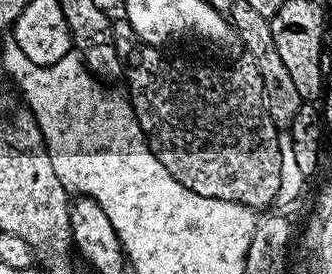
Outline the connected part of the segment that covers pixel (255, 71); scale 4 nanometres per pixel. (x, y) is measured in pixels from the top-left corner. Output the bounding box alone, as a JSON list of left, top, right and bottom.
[123,44,282,212]

